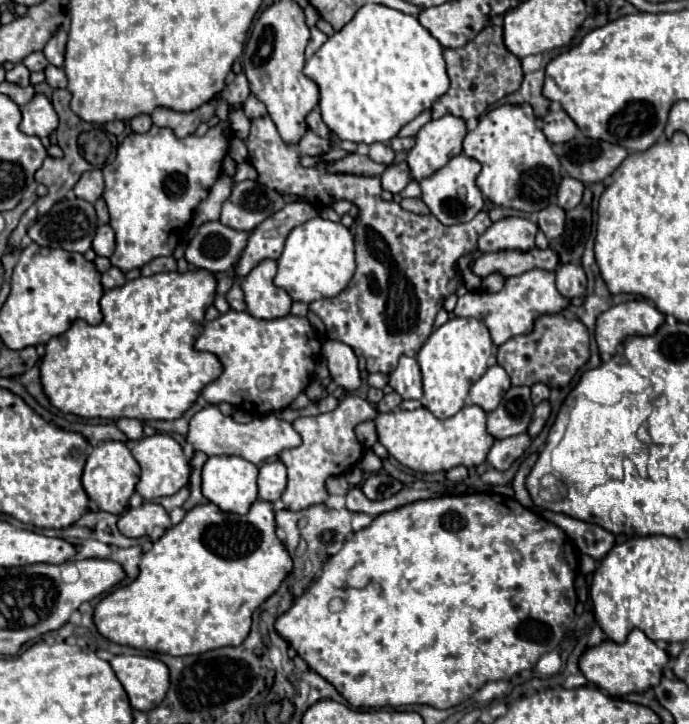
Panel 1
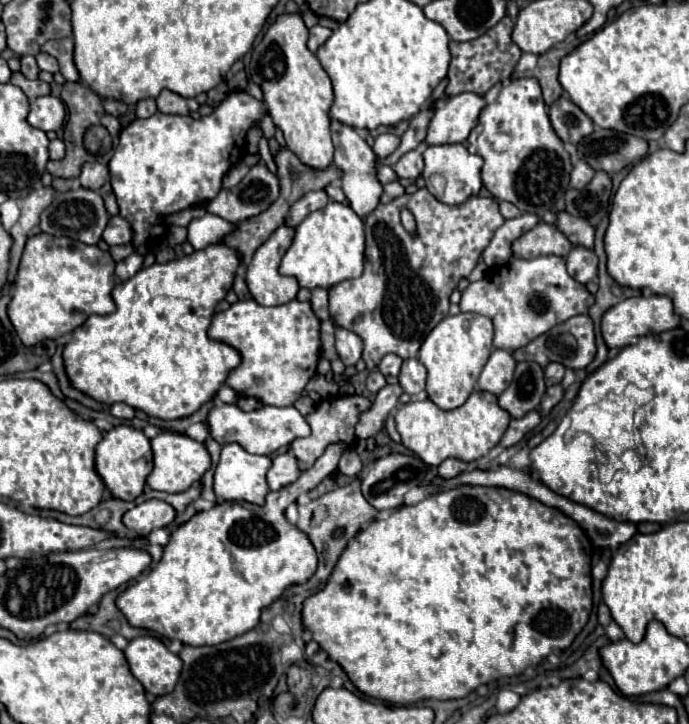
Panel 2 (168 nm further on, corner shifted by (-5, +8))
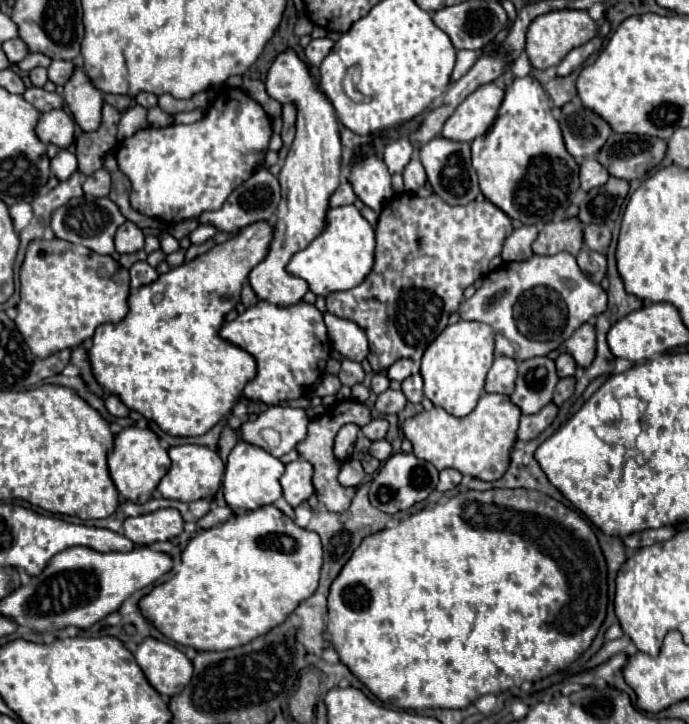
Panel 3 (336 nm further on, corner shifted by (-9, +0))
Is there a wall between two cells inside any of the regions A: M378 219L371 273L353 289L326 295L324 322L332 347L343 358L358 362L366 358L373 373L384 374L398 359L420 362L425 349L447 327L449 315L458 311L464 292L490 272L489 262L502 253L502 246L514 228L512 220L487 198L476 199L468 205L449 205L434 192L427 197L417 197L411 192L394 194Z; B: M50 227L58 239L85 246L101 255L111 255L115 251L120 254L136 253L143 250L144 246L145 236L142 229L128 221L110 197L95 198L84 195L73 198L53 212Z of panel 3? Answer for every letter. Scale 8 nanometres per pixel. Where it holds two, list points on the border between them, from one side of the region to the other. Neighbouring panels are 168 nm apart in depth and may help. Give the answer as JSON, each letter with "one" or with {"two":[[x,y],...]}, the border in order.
{"A":{"two":[[327,312],[352,320],[364,332],[368,347],[366,358]]},"B":{"two":[[127,219],[114,234],[113,243],[116,250]]}}

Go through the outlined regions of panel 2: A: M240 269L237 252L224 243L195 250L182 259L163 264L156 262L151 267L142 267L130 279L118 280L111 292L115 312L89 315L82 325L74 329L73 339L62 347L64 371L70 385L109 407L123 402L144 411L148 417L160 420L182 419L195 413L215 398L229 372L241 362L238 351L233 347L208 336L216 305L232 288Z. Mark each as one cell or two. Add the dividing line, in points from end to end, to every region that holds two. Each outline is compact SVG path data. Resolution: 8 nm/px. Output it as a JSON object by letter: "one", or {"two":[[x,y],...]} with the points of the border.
{"A":"one"}

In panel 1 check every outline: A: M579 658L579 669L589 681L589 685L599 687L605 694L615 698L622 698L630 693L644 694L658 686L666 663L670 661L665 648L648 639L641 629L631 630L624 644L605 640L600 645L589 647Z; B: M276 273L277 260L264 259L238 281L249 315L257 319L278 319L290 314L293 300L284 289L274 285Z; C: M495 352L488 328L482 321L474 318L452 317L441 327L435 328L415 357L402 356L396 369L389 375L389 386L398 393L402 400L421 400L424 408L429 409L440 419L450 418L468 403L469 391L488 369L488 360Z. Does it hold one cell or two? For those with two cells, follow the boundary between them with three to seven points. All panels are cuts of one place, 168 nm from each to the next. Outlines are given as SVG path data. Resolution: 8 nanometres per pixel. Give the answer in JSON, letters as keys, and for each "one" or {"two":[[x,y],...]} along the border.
{"A":"one","B":"one","C":{"two":[[415,357],[422,379],[421,399]]}}

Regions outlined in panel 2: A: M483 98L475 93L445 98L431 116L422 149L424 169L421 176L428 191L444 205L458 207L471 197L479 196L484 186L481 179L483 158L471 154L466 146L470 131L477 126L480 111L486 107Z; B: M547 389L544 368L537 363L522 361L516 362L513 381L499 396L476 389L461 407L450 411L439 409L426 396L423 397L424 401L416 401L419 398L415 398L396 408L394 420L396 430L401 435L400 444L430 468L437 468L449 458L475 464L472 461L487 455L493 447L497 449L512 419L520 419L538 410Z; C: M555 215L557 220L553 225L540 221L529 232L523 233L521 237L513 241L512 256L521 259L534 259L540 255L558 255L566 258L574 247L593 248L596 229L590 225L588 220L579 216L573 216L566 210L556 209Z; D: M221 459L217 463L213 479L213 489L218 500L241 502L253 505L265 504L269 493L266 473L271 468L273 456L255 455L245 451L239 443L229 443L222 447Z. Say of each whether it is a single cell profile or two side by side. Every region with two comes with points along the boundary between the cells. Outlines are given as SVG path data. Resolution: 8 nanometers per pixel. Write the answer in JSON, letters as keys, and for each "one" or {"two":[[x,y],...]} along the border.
{"A":{"two":[[465,144],[456,142],[452,144],[423,146]]},"B":{"two":[[497,396],[497,403],[512,418]]},"C":{"two":[[555,224],[564,235],[574,246]]},"D":"one"}

